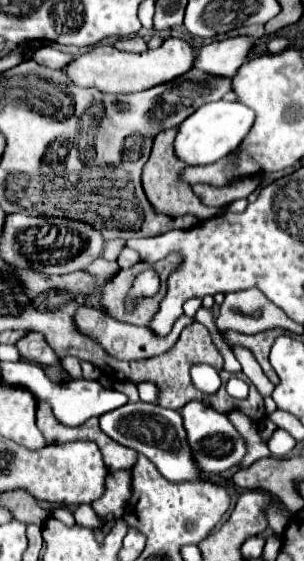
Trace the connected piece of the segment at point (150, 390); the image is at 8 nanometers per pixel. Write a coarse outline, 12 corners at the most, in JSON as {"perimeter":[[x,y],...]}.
{"perimeter":[[137,383],[139,399],[155,403],[159,389],[155,383]]}

